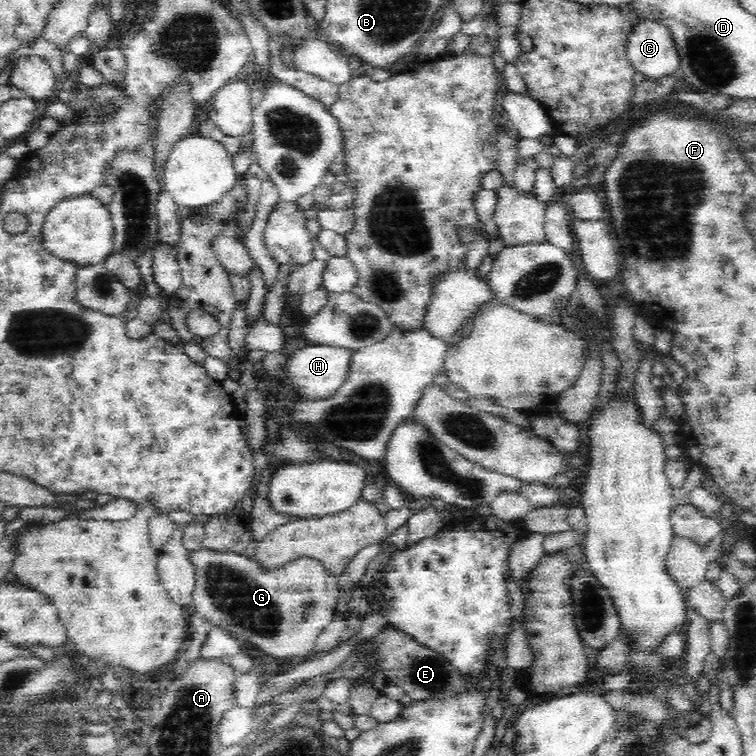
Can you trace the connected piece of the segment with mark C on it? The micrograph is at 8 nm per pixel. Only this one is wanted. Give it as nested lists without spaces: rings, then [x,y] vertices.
[[[639,18],[638,24],[632,26],[632,32],[628,34],[625,47],[632,66],[646,79],[662,79],[679,73],[680,57],[672,31],[667,24],[660,24],[658,18]]]

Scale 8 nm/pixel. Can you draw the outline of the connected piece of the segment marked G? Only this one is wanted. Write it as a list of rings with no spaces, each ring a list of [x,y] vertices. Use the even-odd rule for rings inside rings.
[[[194,548],[192,551],[188,552],[188,557],[194,565],[194,577],[196,577],[196,584],[194,584],[194,590],[192,590],[192,606],[194,607],[194,612],[198,612],[201,616],[205,617],[212,626],[219,626],[220,628],[228,629],[237,639],[240,639],[245,643],[245,646],[251,644],[252,647],[257,647],[262,650],[268,656],[274,659],[288,659],[296,656],[304,656],[306,652],[310,652],[312,648],[316,645],[316,640],[318,635],[330,624],[332,617],[336,611],[336,601],[337,601],[337,588],[338,588],[338,578],[331,575],[325,568],[324,565],[315,558],[311,556],[296,556],[288,562],[288,564],[277,565],[276,568],[265,568],[259,562],[254,559],[247,559],[243,555],[236,552],[222,552],[221,550],[216,550],[212,548]]]

